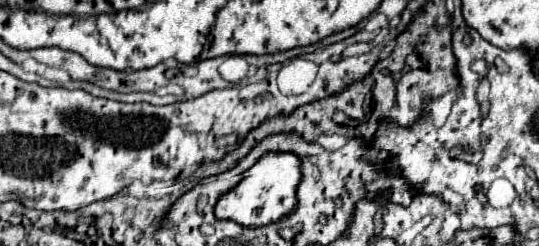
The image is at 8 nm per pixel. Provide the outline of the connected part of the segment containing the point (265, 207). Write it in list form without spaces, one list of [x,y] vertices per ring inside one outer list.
[[[265,154],[229,194],[221,196],[221,200],[215,206],[217,218],[229,218],[241,222],[243,226],[263,226],[269,222],[277,222],[277,218],[289,214],[289,210],[293,210],[293,202],[297,202],[295,190],[297,182],[301,180],[299,166],[301,160],[295,154]]]

